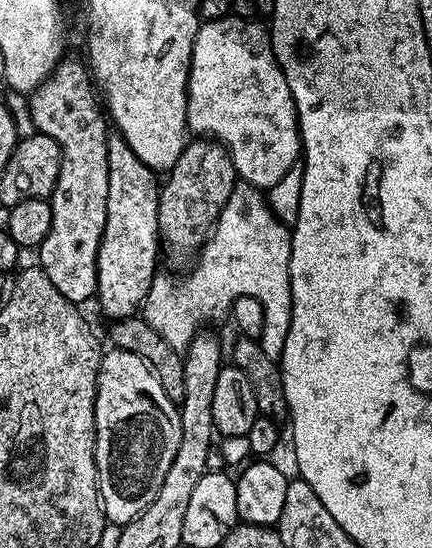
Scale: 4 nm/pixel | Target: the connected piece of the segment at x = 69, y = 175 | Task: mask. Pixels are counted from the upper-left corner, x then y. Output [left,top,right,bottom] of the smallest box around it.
[28,59,108,303]

